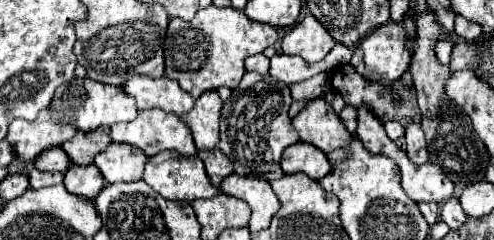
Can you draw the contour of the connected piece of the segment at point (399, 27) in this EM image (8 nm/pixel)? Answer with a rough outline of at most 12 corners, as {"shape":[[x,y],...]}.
{"shape":[[403,22],[363,38],[351,58],[371,82],[395,82],[411,64]]}

